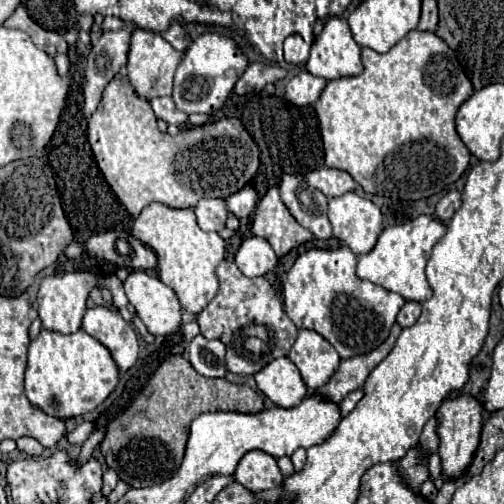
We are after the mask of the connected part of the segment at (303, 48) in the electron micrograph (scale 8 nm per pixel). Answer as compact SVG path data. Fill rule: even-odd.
M300 35L286 37L286 41L284 41L284 59L286 59L286 63L294 63L294 65L306 63L308 51L310 51L310 45Z

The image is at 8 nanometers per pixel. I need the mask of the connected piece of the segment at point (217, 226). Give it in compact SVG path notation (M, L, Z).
M200 199L194 207L194 213L198 217L198 225L202 231L222 231L226 227L228 219L228 207L224 199Z

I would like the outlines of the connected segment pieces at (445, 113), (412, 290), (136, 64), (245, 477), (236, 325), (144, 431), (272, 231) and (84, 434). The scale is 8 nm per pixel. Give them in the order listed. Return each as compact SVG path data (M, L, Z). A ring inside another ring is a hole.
M412 29L388 53L376 53L370 47L362 49L364 71L354 77L328 81L316 101L316 115L324 143L326 165L348 171L366 193L426 199L452 185L466 169L470 151L456 133L456 109L472 95L472 83L458 63L456 53L432 31Z
M418 215L416 219L406 221L402 225L386 227L380 233L374 249L366 255L360 255L356 273L360 279L372 281L388 291L400 293L408 301L424 303L428 301L428 297L432 297L432 289L424 275L424 267L432 253L432 247L442 239L444 233L446 233L446 223L432 215Z
M134 29L132 39L130 39L130 51L128 51L128 81L136 89L140 97L152 99L152 97L162 97L162 95L172 95L172 79L174 71L182 59L182 53L176 51L164 37L150 29Z
M248 451L238 463L234 479L248 491L266 491L278 487L284 475L276 465L276 457L264 451Z
M222 261L216 269L220 279L220 289L210 305L198 315L200 333L204 337L220 339L226 345L228 369L238 375L254 375L268 361L284 357L290 353L298 329L284 313L282 301L264 277L244 277L234 261Z
M174 353L154 371L130 407L108 423L100 443L100 453L104 455L106 465L114 469L130 487L158 485L174 477L180 469L188 429L198 415L208 411L260 413L260 409L264 409L264 399L260 393L254 391L252 407L248 387L230 383L226 379L200 377L182 353Z
M270 187L260 199L252 221L252 235L268 239L278 257L312 239L312 233L298 225L282 203L278 187Z
M80 423L74 431L70 431L70 433L66 435L66 439L68 439L70 445L82 445L82 443L88 439L88 435L92 433L92 429L94 429L92 423Z

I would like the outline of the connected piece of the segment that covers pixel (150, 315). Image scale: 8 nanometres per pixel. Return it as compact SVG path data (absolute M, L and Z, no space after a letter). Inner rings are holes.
M132 271L124 281L124 289L150 333L164 337L178 331L182 323L180 301L154 273Z

